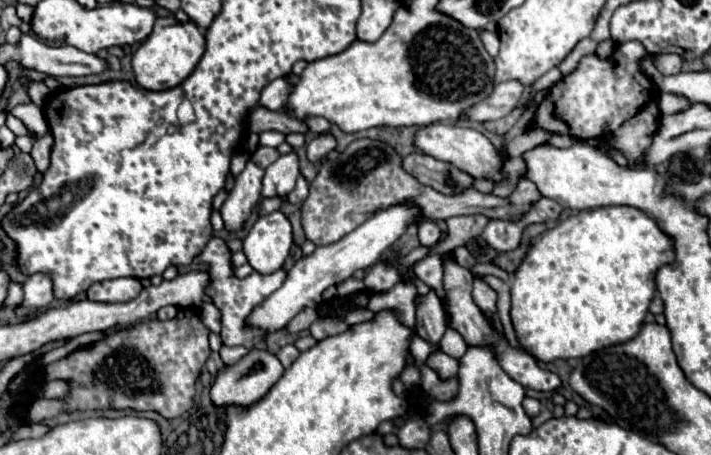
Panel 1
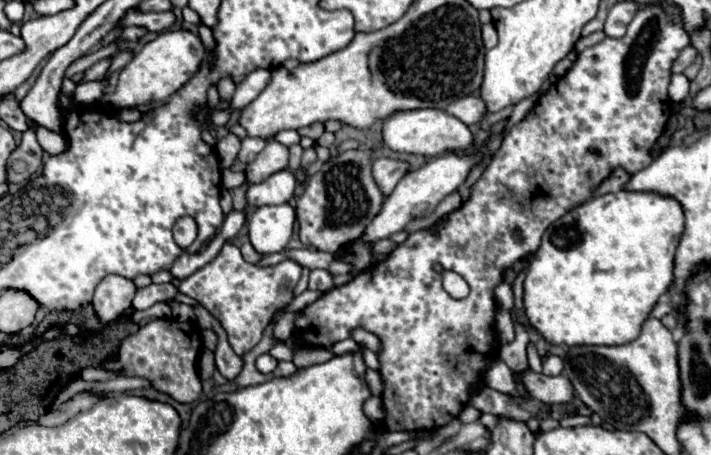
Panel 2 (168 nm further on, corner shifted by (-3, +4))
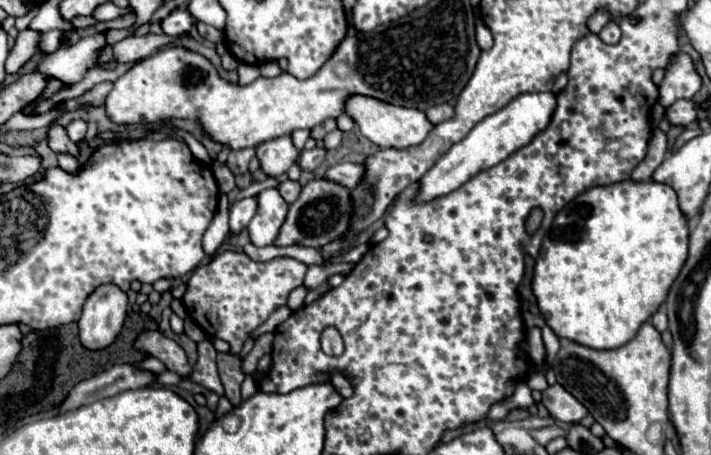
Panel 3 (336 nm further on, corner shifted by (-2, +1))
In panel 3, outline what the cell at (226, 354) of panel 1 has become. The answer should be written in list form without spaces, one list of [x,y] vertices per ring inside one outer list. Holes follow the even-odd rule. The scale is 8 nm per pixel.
[[[219,352],[216,358],[217,367],[219,367],[219,377],[221,377],[221,383],[225,387],[225,395],[229,397],[229,401],[237,407],[241,403],[241,395],[239,395],[239,389],[241,389],[241,383],[245,379],[245,373],[241,369],[243,365],[243,359],[237,357],[237,355],[231,355],[231,353]]]

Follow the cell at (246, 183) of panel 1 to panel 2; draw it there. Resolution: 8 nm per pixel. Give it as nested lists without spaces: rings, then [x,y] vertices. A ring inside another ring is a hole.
[[[268,140],[264,150],[256,156],[254,162],[246,166],[248,182],[258,184],[264,182],[268,176],[276,174],[278,170],[288,168],[288,148],[276,140]]]

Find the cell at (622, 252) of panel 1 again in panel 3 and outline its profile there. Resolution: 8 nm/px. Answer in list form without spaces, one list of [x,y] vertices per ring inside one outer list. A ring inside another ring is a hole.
[[[627,179],[611,187],[593,187],[577,195],[557,213],[535,261],[531,289],[541,317],[557,337],[571,339],[591,349],[617,349],[629,343],[639,327],[667,299],[667,291],[687,259],[687,241],[687,219],[669,185]]]

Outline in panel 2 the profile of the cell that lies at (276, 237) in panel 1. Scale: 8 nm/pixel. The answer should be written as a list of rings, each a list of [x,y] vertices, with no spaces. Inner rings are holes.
[[[288,202],[256,208],[248,220],[252,246],[262,254],[284,250],[294,232],[294,222],[296,214]]]

